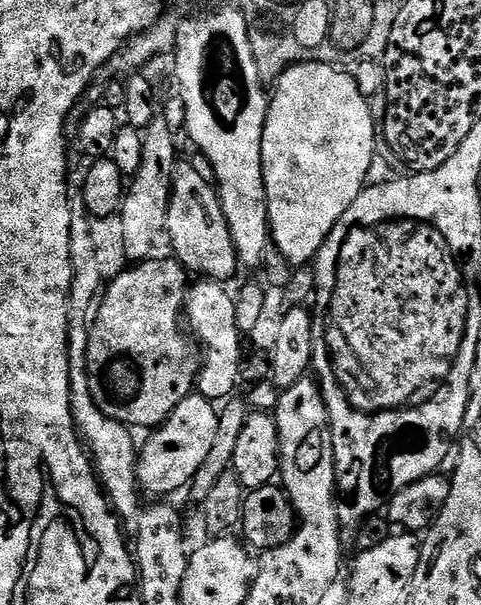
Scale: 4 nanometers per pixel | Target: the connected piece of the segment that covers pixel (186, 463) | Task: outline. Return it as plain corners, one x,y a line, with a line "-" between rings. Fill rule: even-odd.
190,394
182,403
173,408
164,424
148,440
148,445
138,452
136,478
145,493
153,492
153,497
168,498
179,488
187,489
196,477
198,466
206,462
210,446
214,446
214,436
218,434
220,412
213,401
201,394

